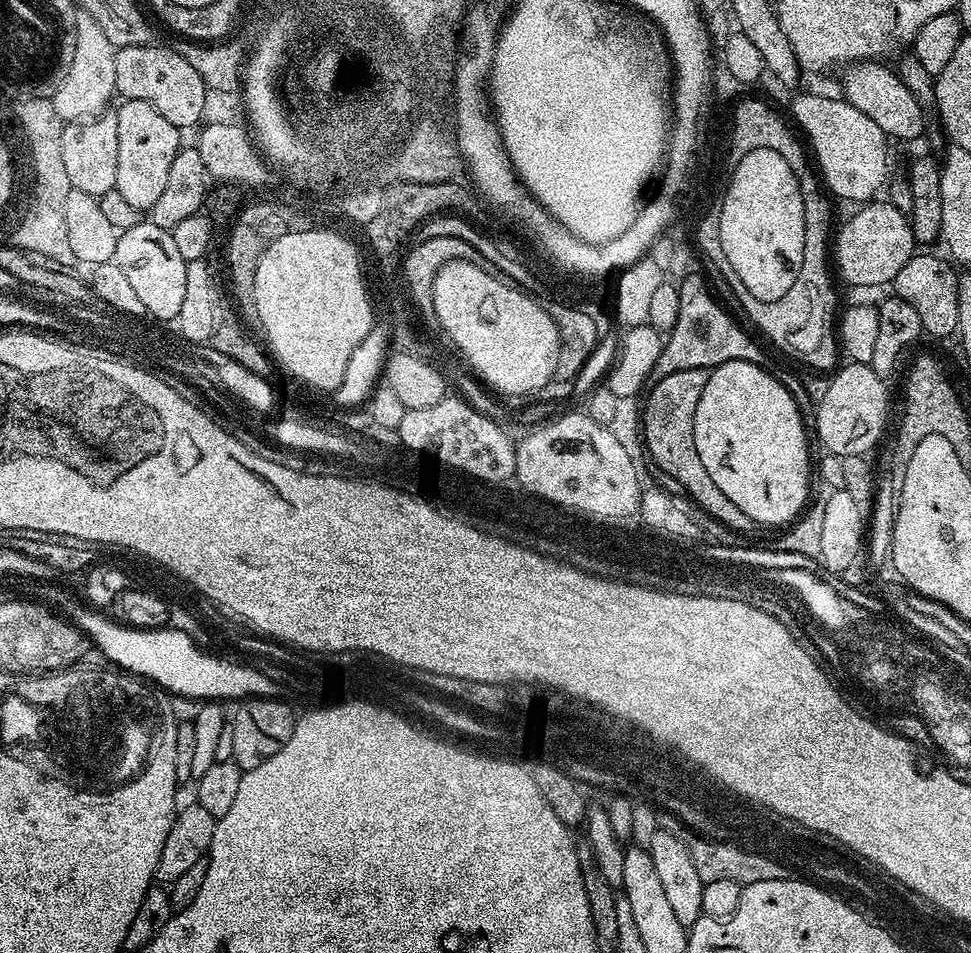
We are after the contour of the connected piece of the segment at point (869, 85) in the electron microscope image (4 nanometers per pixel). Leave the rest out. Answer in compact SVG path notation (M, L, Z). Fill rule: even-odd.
M857 62L845 67L843 99L850 102L850 106L858 106L862 114L866 114L884 131L885 136L896 140L916 140L924 132L924 114L926 108L920 104L916 94L908 88L899 75L892 73L884 62Z

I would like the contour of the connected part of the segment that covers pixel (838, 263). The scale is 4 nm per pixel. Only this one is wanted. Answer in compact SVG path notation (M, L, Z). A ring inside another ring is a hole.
M868 202L860 208L834 236L834 268L848 284L856 288L872 288L875 284L891 285L892 280L910 262L918 243L911 230L909 217L892 204Z

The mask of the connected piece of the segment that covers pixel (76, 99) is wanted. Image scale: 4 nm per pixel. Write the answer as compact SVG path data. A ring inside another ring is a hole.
M86 11L76 14L76 41L74 42L74 62L66 70L66 78L50 98L54 110L64 122L85 121L99 116L109 107L112 96L117 95L114 82L114 62L117 48L106 38L106 30Z

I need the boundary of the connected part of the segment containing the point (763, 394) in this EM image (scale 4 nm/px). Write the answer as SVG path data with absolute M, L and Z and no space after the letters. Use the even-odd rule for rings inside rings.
M731 360L711 369L706 382L706 390L702 390L702 394L698 398L698 410L694 410L692 421L694 422L694 446L698 450L698 458L702 458L702 466L706 466L710 478L714 478L714 486L718 486L718 490L722 490L722 494L726 494L726 498L730 498L730 502L734 502L734 506L738 506L738 510L742 510L744 516L749 516L753 525L780 524L776 526L788 526L803 513L810 500L810 488L808 492L809 437L803 428L803 420L800 417L799 408L795 404L794 398L776 380L775 375L769 369L761 368L759 364L751 364L745 360Z

